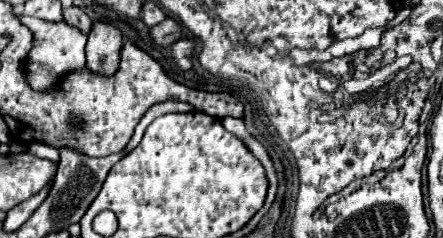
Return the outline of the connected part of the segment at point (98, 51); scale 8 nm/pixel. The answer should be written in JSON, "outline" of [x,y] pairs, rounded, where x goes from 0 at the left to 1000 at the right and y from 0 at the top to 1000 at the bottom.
{"outline":[[[214,97],[196,164],[196,282],[228,324],[251,324],[269,290],[273,248],[273,130],[242,97]]]}

